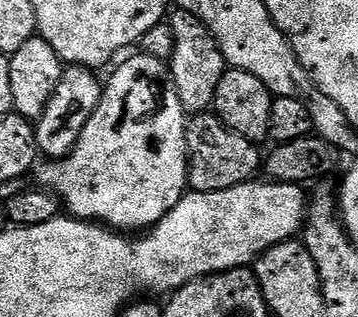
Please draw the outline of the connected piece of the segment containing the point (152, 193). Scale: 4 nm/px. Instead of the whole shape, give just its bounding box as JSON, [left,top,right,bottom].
[46,52,188,232]

